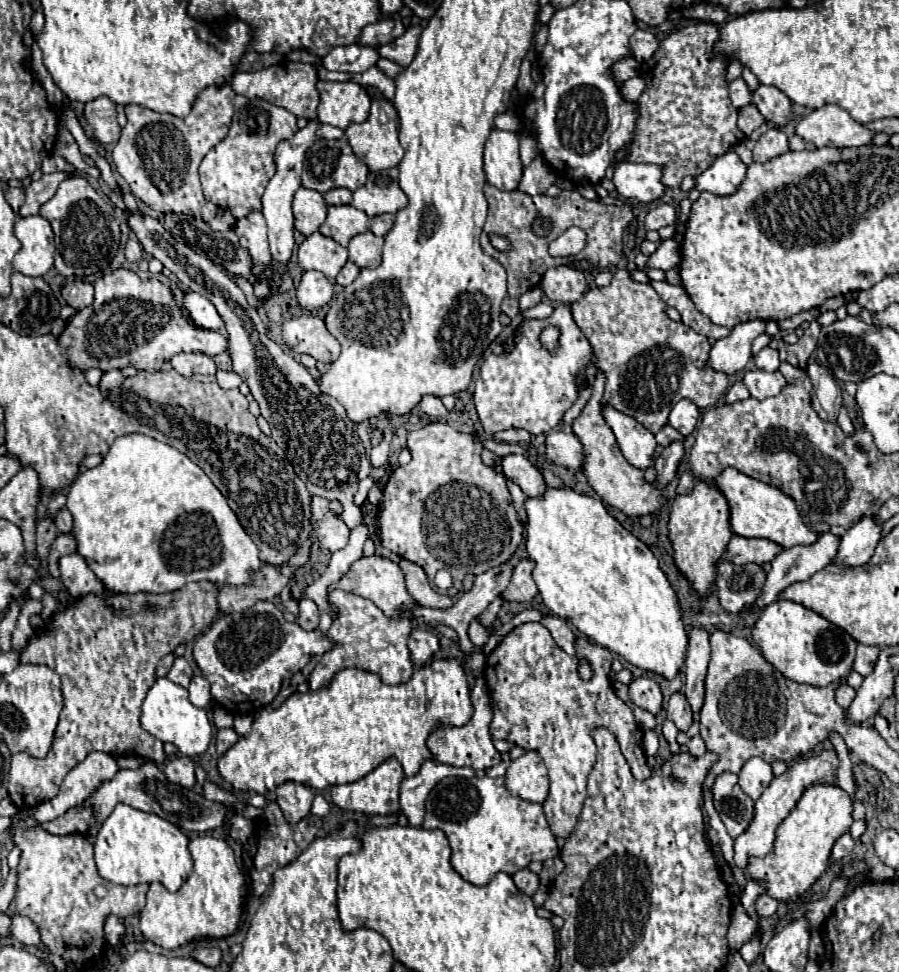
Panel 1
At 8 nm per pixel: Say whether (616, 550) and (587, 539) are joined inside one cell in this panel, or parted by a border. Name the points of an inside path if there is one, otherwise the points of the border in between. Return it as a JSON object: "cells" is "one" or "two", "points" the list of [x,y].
{"cells":"one","points":[[600,546]]}

